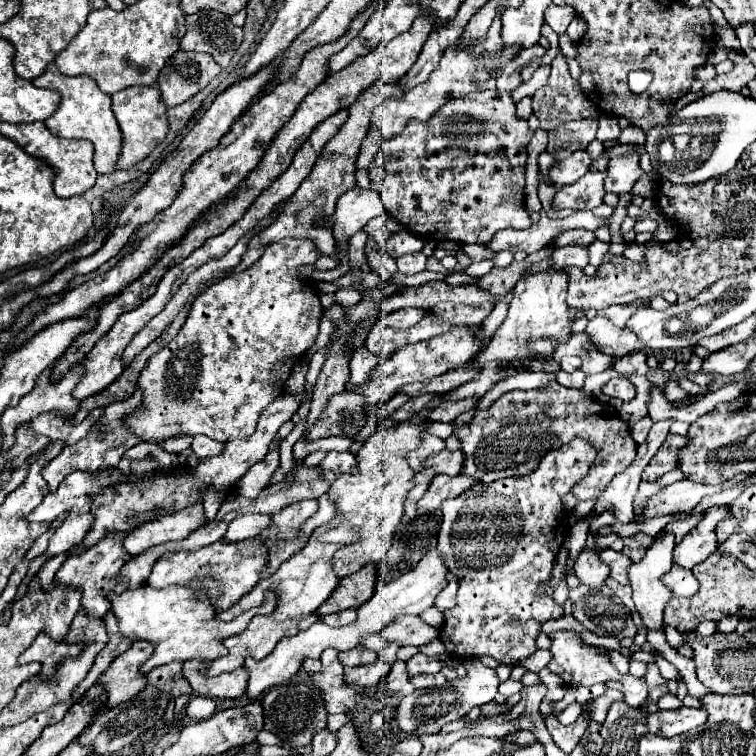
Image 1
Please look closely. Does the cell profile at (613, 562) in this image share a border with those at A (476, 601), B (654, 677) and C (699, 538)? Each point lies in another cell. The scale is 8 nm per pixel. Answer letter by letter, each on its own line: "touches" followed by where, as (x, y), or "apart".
A: apart
B: apart
C: apart

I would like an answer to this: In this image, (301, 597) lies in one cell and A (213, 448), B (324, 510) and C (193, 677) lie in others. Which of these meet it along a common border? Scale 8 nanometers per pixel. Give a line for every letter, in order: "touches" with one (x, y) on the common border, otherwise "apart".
A: apart
B: touches (322, 524)
C: touches (220, 673)

